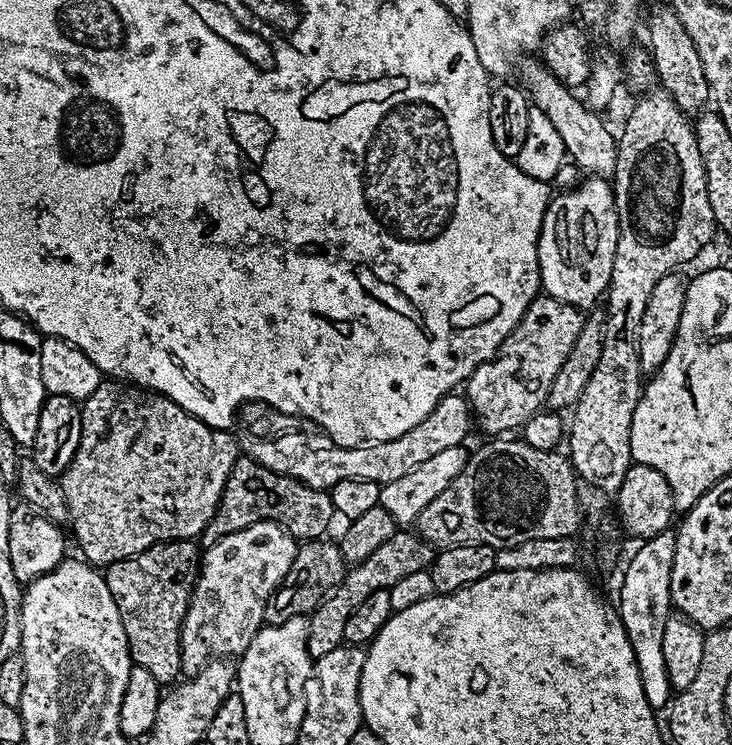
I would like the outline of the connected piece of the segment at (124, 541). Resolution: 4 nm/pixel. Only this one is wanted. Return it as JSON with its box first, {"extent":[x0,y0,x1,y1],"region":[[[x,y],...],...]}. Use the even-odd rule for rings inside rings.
{"extent":[58,378,242,566],"region":[[[115,378],[105,379],[90,394],[90,398],[82,401],[80,410],[82,414],[82,434],[78,442],[78,450],[70,462],[70,466],[58,478],[62,490],[66,494],[66,506],[70,521],[70,532],[76,535],[80,543],[83,559],[93,566],[107,566],[130,558],[150,546],[160,543],[162,540],[190,540],[199,537],[205,526],[214,518],[214,514],[220,509],[222,490],[226,486],[226,478],[230,478],[230,470],[234,466],[237,456],[241,455],[242,448],[231,435],[231,431],[222,428],[211,428],[206,422],[202,422],[194,414],[182,410],[182,406],[175,404],[169,396],[161,396],[147,388],[139,387],[131,382],[121,382]]]}

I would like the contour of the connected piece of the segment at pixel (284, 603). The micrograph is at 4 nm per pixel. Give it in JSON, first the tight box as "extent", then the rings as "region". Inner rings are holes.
{"extent":[264,538,346,625],"region":[[[328,538],[301,543],[296,549],[294,562],[290,562],[290,570],[286,570],[286,578],[264,603],[265,625],[281,624],[295,616],[307,617],[332,589],[339,586],[345,571],[346,565],[339,543],[332,541],[331,544]]]}

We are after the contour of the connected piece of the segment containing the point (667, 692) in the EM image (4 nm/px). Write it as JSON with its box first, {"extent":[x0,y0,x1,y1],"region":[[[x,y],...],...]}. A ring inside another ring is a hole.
{"extent":[618,530,676,710],"region":[[[669,530],[643,541],[640,549],[627,561],[623,569],[624,581],[620,584],[620,604],[618,611],[620,621],[624,624],[626,634],[630,638],[630,646],[634,650],[634,658],[638,662],[638,670],[642,678],[642,690],[646,694],[646,702],[654,710],[669,707],[670,697],[674,690],[668,685],[666,678],[666,662],[662,659],[662,629],[673,611],[670,594],[670,574],[676,549],[676,532]]]}

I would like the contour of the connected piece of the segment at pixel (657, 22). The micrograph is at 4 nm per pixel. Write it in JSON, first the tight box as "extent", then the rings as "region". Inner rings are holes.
{"extent":[647,6,710,118],"region":[[[667,6],[656,8],[648,20],[647,51],[652,53],[652,65],[656,67],[656,79],[659,87],[674,98],[674,102],[684,111],[685,116],[695,118],[705,111],[709,103],[710,93],[706,74],[702,70],[702,58],[698,58],[698,50],[694,50],[694,42],[690,42],[690,34],[686,34],[682,22],[678,22],[678,14]]]}

